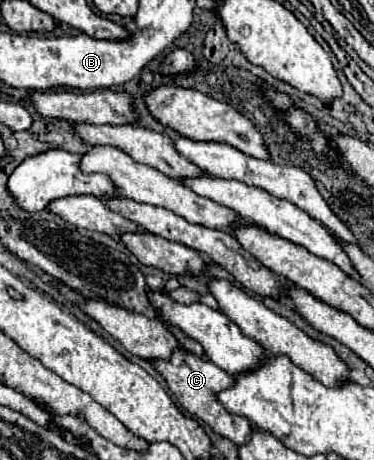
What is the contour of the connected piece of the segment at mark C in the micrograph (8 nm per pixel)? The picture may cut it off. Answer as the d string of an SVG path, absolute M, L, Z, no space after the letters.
M175 348L169 360L149 360L149 362L153 364L153 368L155 368L159 374L163 374L163 378L167 380L167 386L169 386L169 390L173 392L173 396L177 398L177 402L179 402L191 416L203 420L205 424L211 426L213 432L217 432L217 434L229 438L229 440L235 442L235 444L247 442L247 438L249 438L249 434L251 434L251 430L253 430L251 424L249 424L245 418L239 418L239 416L229 414L229 412L215 400L215 394L217 394L219 390L233 386L233 378L231 378L225 370L217 368L211 360L199 358L199 356L195 356L195 354L191 354L191 352L183 350L183 348Z

